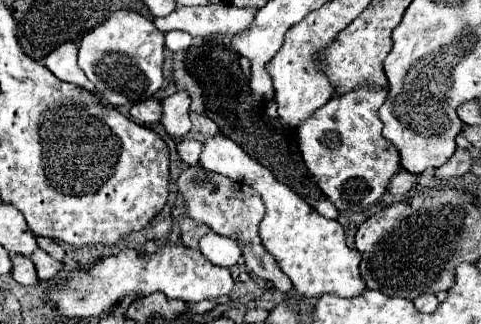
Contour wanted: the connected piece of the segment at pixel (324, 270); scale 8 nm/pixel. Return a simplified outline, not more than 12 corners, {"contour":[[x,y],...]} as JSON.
{"contour":[[209,137],[203,169],[267,209],[263,247],[299,295],[365,289],[361,255],[235,141]]}

